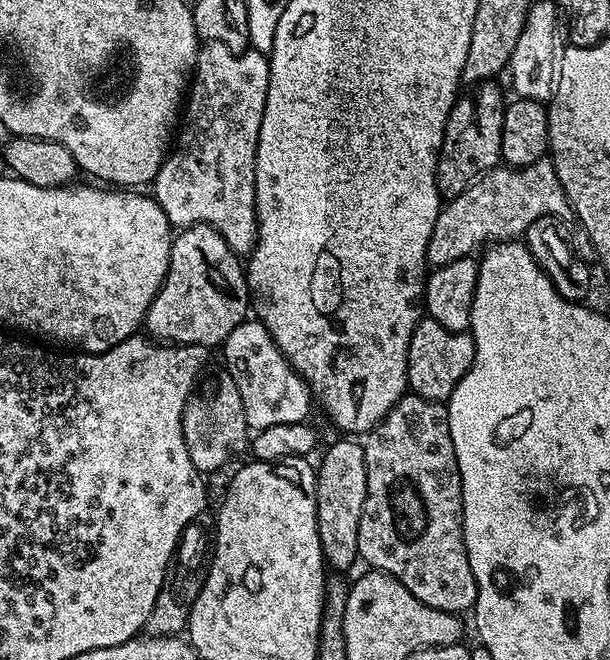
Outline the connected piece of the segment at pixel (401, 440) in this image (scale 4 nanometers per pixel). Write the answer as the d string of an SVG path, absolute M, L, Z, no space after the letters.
M405 394L397 404L388 411L387 416L367 433L363 441L364 457L366 458L366 502L362 506L362 518L358 522L358 550L359 559L368 563L369 569L384 572L394 577L418 602L426 602L426 606L434 606L434 610L464 614L464 611L475 609L476 583L474 582L474 570L470 570L470 558L464 545L464 507L462 506L462 482L458 470L458 458L454 454L454 442L450 438L450 422L448 421L448 409L441 401L427 400L415 394Z

